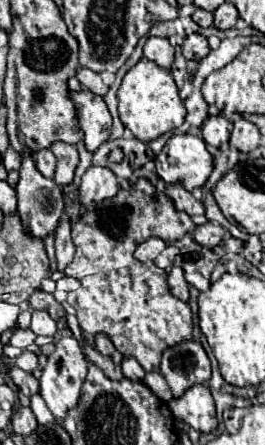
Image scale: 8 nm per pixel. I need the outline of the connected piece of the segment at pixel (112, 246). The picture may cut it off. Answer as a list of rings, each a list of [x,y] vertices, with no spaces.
[[[138,179],[130,189],[120,189],[112,199],[88,207],[72,227],[76,247],[66,275],[80,281],[80,289],[68,293],[68,303],[76,309],[80,329],[90,335],[106,333],[124,357],[134,357],[144,371],[158,371],[162,353],[182,341],[192,339],[192,313],[188,303],[170,295],[166,271],[153,262],[134,259],[134,249],[154,237],[172,243],[194,227],[188,213],[176,211],[148,179]]]

